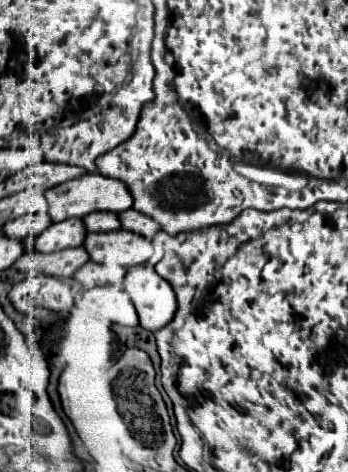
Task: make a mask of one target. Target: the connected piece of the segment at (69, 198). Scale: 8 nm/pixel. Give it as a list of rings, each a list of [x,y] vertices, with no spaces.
[[[85,173],[73,181],[65,181],[57,187],[51,187],[45,191],[45,199],[49,205],[49,217],[53,223],[65,221],[71,217],[85,217],[93,211],[111,211],[111,213],[121,213],[133,205],[133,197],[127,191],[127,187],[121,181],[101,177],[101,173]]]

